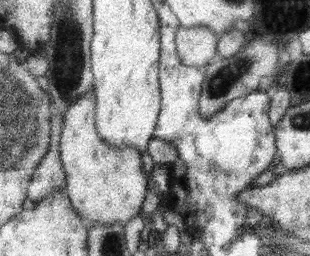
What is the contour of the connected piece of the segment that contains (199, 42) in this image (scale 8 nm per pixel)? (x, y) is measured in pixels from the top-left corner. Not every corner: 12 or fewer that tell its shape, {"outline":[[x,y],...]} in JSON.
{"outline":[[179,27],[183,61],[212,64],[220,35],[209,27]]}

